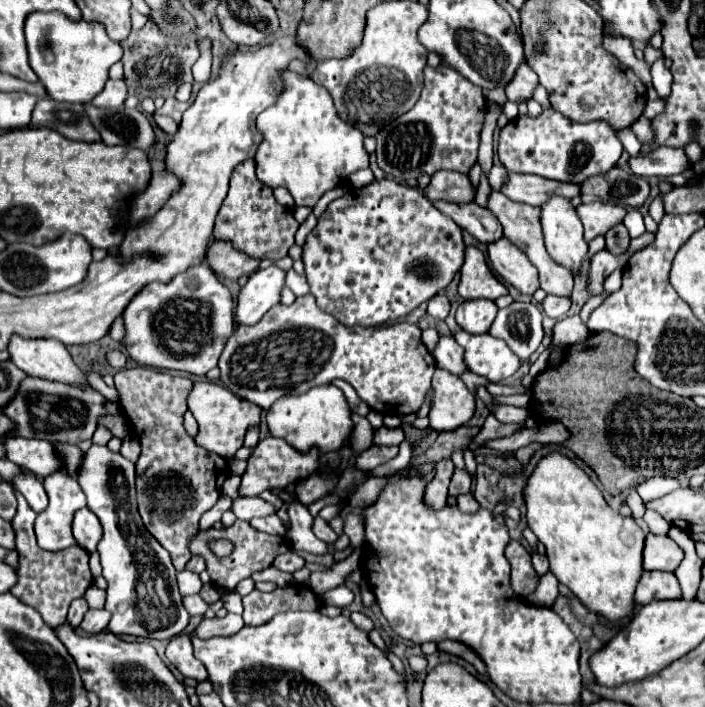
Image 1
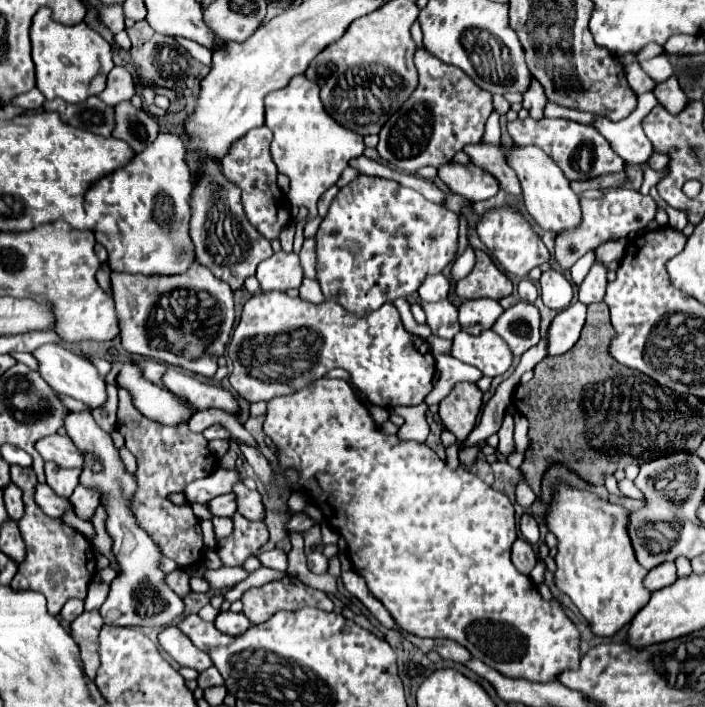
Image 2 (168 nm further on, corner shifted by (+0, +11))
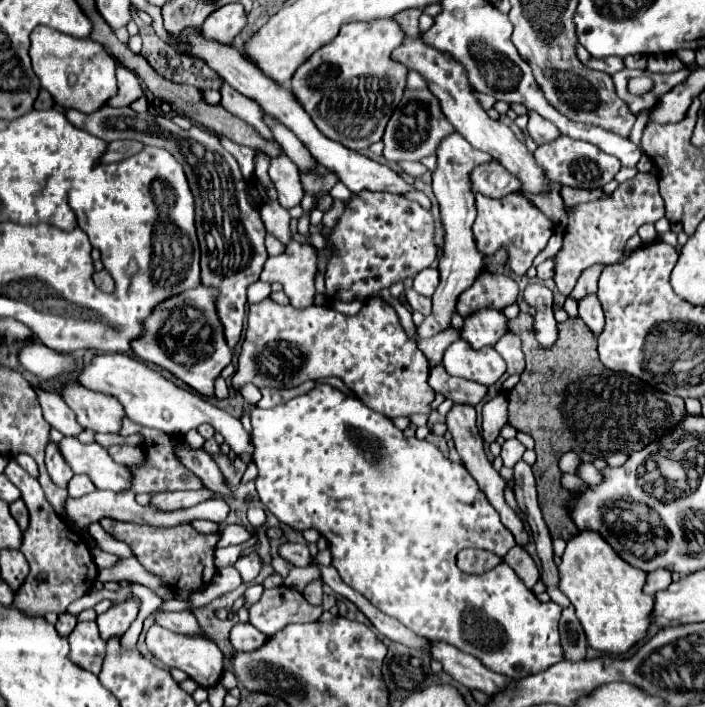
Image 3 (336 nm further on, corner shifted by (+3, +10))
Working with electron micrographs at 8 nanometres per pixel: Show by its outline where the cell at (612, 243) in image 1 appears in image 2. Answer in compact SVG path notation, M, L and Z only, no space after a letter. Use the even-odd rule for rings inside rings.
M619 239L619 241L609 241L607 245L601 245L597 251L595 251L595 257L599 263L603 263L605 267L609 267L613 261L621 259L625 254L627 245L629 245L629 239Z

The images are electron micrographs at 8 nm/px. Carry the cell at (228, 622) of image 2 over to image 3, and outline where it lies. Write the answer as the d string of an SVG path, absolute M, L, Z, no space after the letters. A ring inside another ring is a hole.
M238 622L230 630L230 642L236 650L256 650L264 644L264 640L266 636L260 630L256 630L252 624Z

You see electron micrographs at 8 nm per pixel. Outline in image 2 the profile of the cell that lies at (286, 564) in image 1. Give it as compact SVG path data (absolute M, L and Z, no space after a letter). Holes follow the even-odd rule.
M271 549L271 551L261 551L257 555L263 567L271 567L277 571L287 571L287 555L281 549Z

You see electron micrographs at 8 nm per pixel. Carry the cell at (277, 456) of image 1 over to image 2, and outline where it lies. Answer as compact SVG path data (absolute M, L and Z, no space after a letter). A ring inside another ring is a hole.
M219 469L219 471L213 471L209 477L205 479L197 479L193 483L189 483L183 491L185 499L189 503L207 503L211 501L213 497L217 495L223 495L223 493L229 493L231 491L231 485L239 481L237 473L235 471L227 471L227 469Z

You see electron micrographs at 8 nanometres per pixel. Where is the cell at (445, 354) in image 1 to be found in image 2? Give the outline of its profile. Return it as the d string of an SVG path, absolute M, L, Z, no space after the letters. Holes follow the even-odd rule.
M443 299L443 301L437 301L437 303L427 303L427 301L421 301L421 307L427 315L427 325L431 327L431 331L443 339L453 339L461 327L459 327L459 321L457 321L457 307Z

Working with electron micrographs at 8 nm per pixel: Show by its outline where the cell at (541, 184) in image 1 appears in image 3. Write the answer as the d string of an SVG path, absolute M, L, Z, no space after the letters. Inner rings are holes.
M450 134L448 138L444 138L444 144L440 144L438 150L438 168L432 174L432 188L434 194L440 202L440 212L442 212L442 224L446 230L444 236L444 250L442 250L442 260L440 260L440 284L432 296L434 302L434 310L430 316L424 318L424 322L418 326L418 334L420 336L434 336L444 330L444 326L450 324L450 316L456 308L456 300L458 294L464 292L466 288L472 286L472 282L476 280L476 276L480 274L482 266L484 266L484 256L476 250L476 242L472 226L477 216L475 207L475 196L472 192L472 183L470 172L472 166L484 164L484 162L492 162L494 158L490 154L484 154L476 148L470 146L470 142L460 136L460 134Z

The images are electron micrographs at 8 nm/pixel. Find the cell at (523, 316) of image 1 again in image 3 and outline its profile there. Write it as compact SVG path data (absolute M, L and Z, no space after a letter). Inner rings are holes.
M508 330L498 342L496 342L496 352L506 360L508 364L508 374L520 374L524 370L524 352L522 352L522 340L516 332Z

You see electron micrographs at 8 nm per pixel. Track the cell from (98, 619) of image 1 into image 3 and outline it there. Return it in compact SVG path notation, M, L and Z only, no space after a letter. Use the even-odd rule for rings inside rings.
M78 622L72 634L68 636L68 644L70 644L68 658L72 662L76 662L84 670L90 670L92 674L100 672L106 642L100 636L96 622Z

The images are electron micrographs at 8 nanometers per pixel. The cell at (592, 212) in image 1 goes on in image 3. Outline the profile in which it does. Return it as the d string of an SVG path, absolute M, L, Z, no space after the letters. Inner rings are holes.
M638 172L608 198L566 206L568 226L564 230L564 244L554 256L554 282L564 296L570 296L584 268L592 264L614 264L622 256L626 240L634 236L642 224L652 224L664 216L664 200L658 194L656 182L656 176Z

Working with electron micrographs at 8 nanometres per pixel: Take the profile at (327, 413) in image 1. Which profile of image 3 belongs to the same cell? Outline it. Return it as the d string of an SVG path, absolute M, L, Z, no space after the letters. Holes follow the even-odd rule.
M316 384L314 390L310 390L308 394L296 396L276 408L270 410L262 410L262 408L254 408L252 414L252 444L254 444L254 464L258 466L258 476L256 476L256 490L258 496L262 500L262 504L284 524L296 528L296 530L304 530L304 528L316 528L330 544L332 548L332 566L340 572L342 580L352 586L354 590L358 590L362 596L366 596L378 610L382 610L384 614L396 618L398 622L402 622L406 628L410 628L412 632L430 638L434 642L448 642L452 646L456 646L458 650L478 658L486 668L510 676L510 678L526 678L530 674L542 672L546 668L550 668L552 664L564 660L564 648L560 646L560 632L558 632L558 622L560 622L560 612L562 608L554 602L540 602L534 592L530 588L524 586L524 582L520 582L518 574L504 562L506 552L516 546L516 540L512 536L512 532L500 522L498 512L492 508L492 504L486 500L484 492L478 490L476 480L468 474L468 470L464 468L464 464L456 464L450 462L446 456L442 456L442 452L426 442L426 440L416 440L416 438L406 438L402 434L402 430L398 430L386 416L370 410L368 406L364 406L358 398L346 396L344 392L340 392L338 388L330 386L330 384ZM462 548L482 548L488 552L494 552L498 558L502 558L502 562L498 566L494 566L490 572L484 574L466 574L456 566L456 554Z

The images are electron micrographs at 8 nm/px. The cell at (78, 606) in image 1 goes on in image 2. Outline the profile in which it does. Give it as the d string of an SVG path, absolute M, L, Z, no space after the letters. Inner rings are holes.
M73 599L73 601L67 601L65 607L61 609L61 619L65 621L75 621L75 617L79 617L83 613L83 601L81 599Z

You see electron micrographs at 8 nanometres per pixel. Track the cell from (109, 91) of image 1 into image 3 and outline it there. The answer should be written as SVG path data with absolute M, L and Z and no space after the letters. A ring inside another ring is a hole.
M118 66L116 78L118 78L118 92L108 100L108 106L130 106L134 100L142 96L140 80L136 78L136 74L132 74L132 70Z

